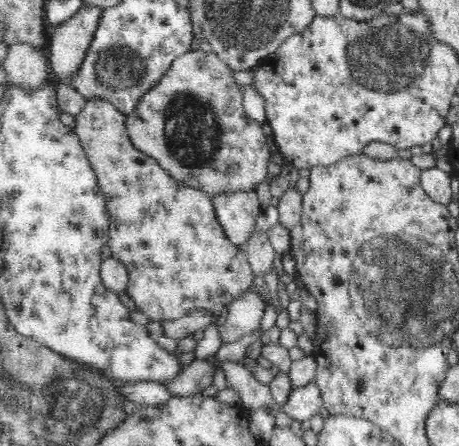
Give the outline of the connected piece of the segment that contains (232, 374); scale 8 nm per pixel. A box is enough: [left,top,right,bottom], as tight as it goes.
[205,355,293,426]

